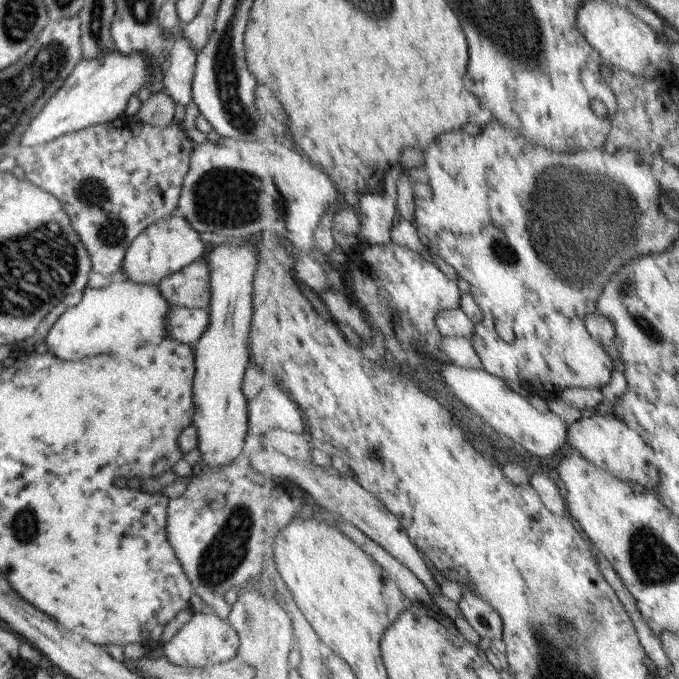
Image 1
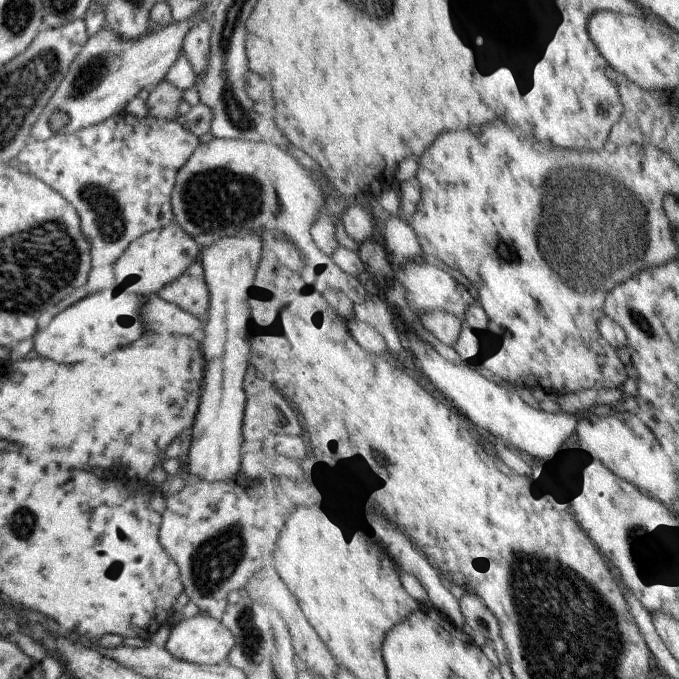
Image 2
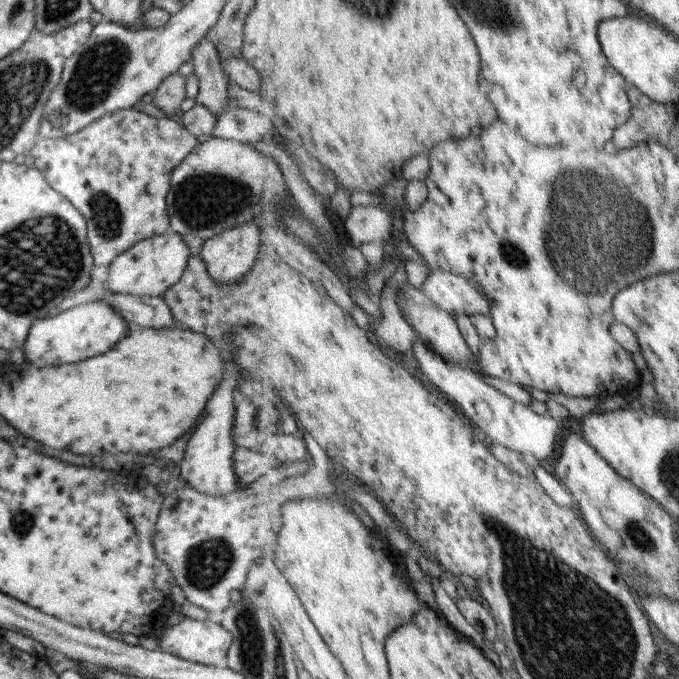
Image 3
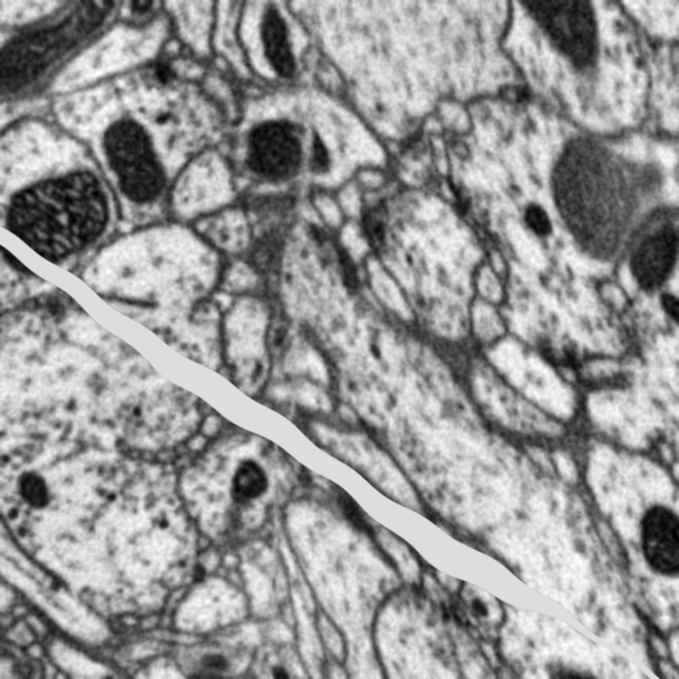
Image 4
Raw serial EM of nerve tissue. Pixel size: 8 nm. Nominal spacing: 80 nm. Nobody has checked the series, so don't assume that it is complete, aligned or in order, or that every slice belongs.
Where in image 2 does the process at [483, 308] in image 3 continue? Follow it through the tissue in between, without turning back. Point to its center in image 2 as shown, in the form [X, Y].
[428, 289]

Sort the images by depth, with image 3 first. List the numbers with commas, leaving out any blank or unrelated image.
3, 2, 1, 4

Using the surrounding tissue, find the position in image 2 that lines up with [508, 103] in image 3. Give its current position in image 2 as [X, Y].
[508, 103]

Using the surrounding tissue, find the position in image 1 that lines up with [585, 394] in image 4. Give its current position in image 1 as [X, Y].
[561, 424]

